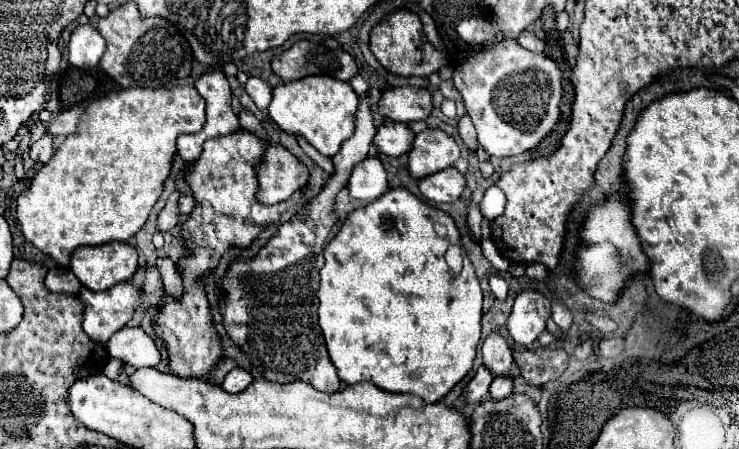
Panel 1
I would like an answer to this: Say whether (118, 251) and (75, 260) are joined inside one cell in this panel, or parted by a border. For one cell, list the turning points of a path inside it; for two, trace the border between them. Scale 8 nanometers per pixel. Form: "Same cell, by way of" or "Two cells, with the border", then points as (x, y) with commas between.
Same cell, by way of (109, 265), (76, 262)

